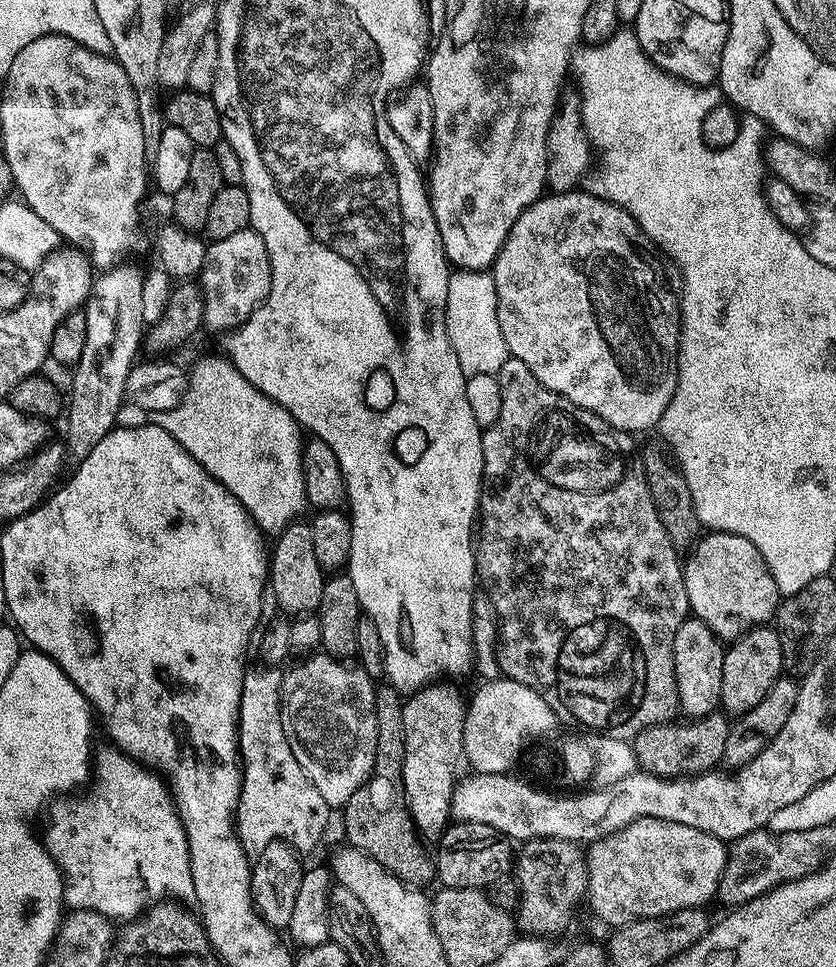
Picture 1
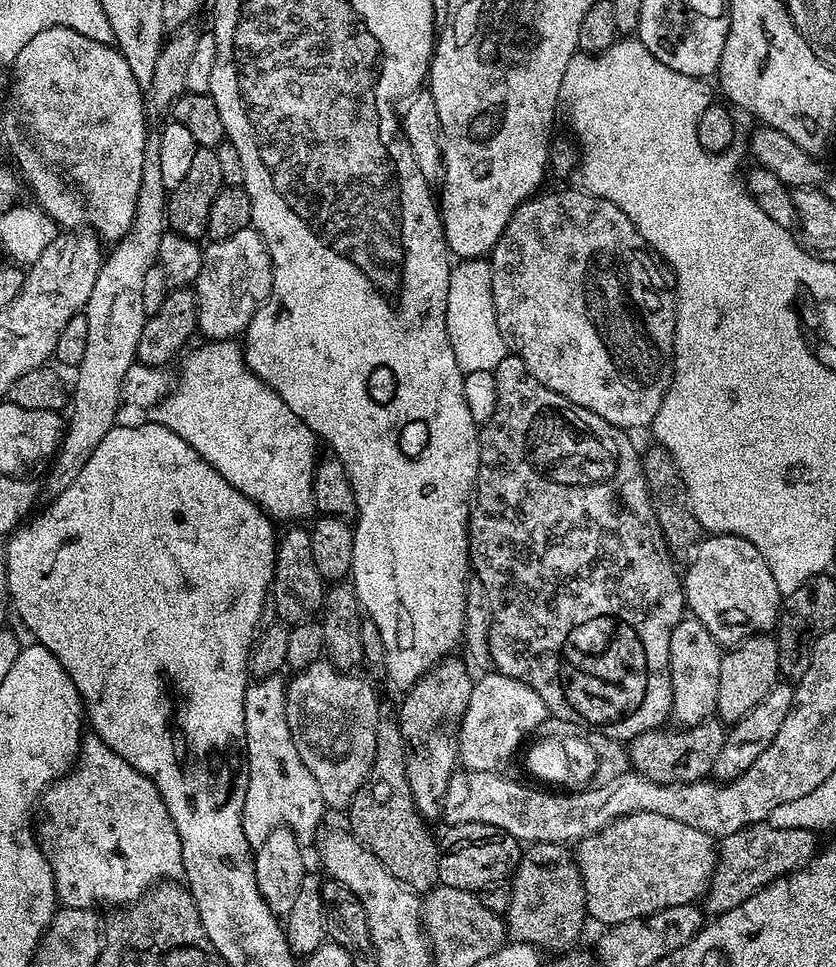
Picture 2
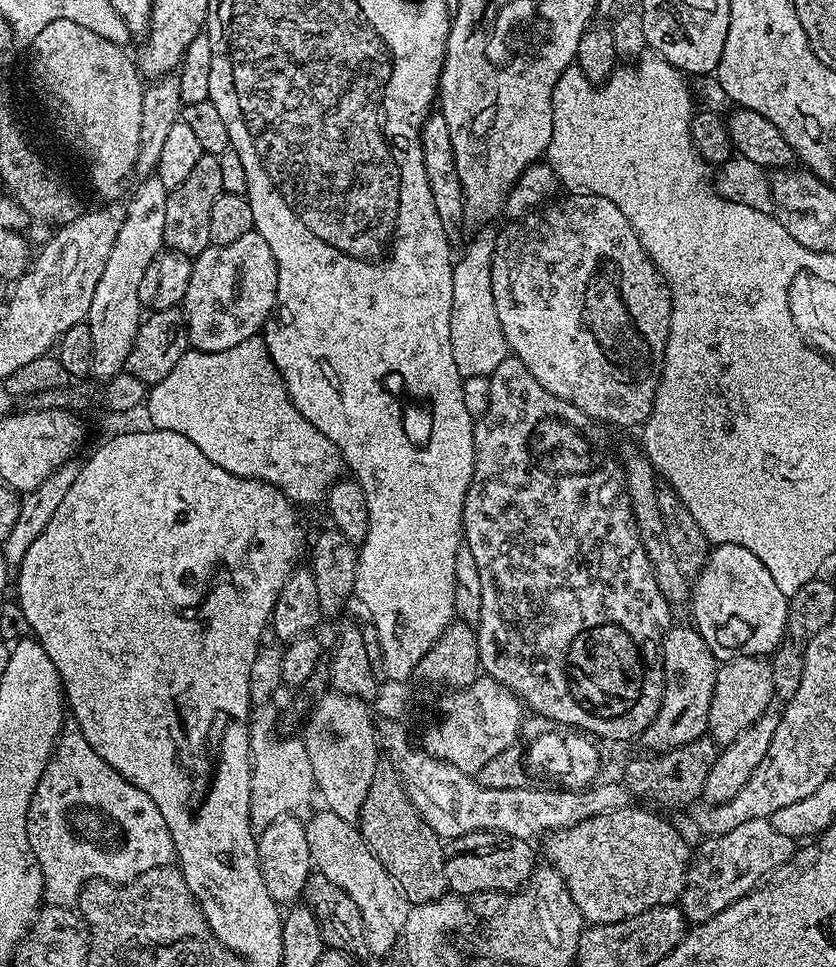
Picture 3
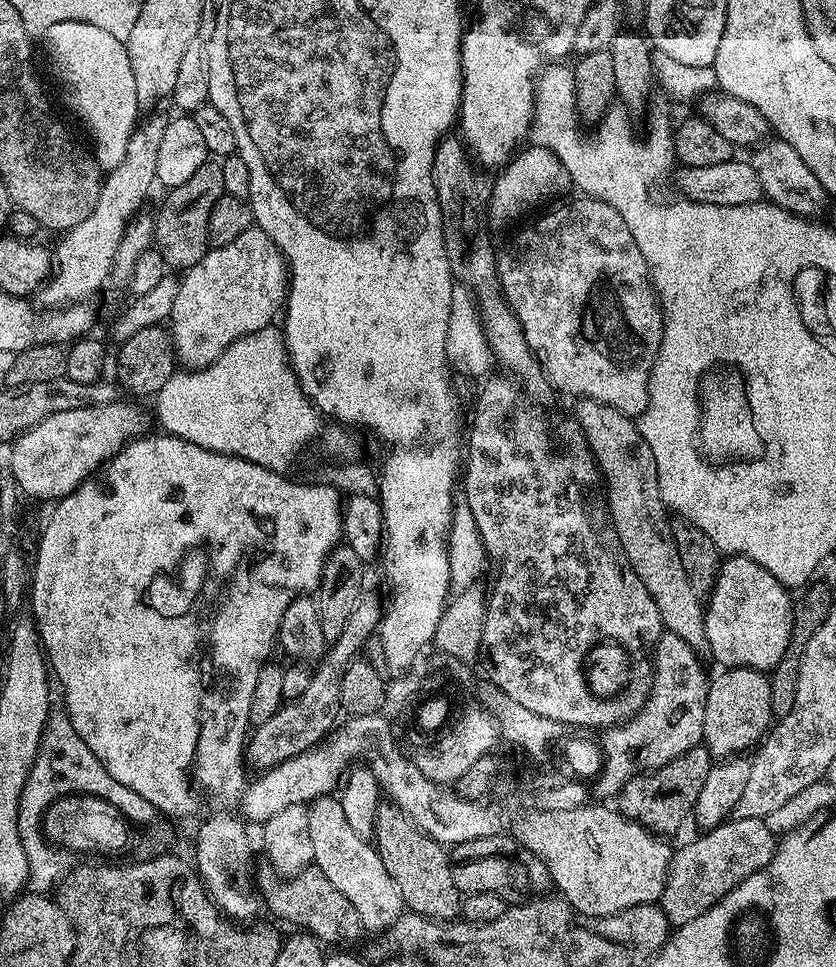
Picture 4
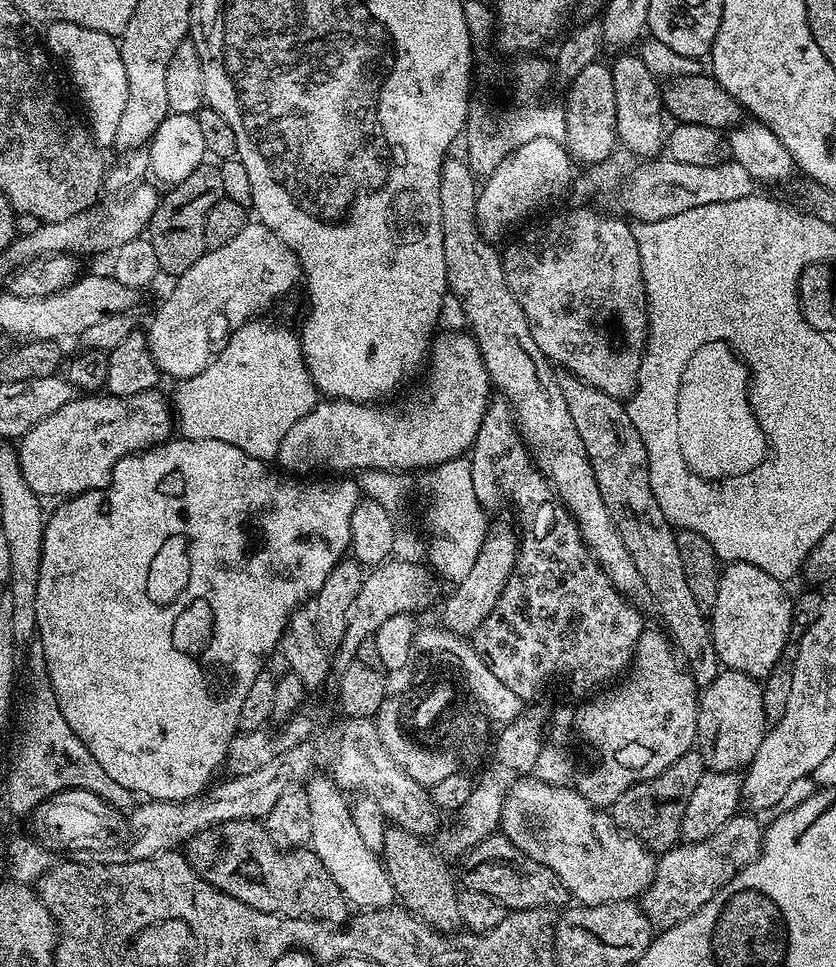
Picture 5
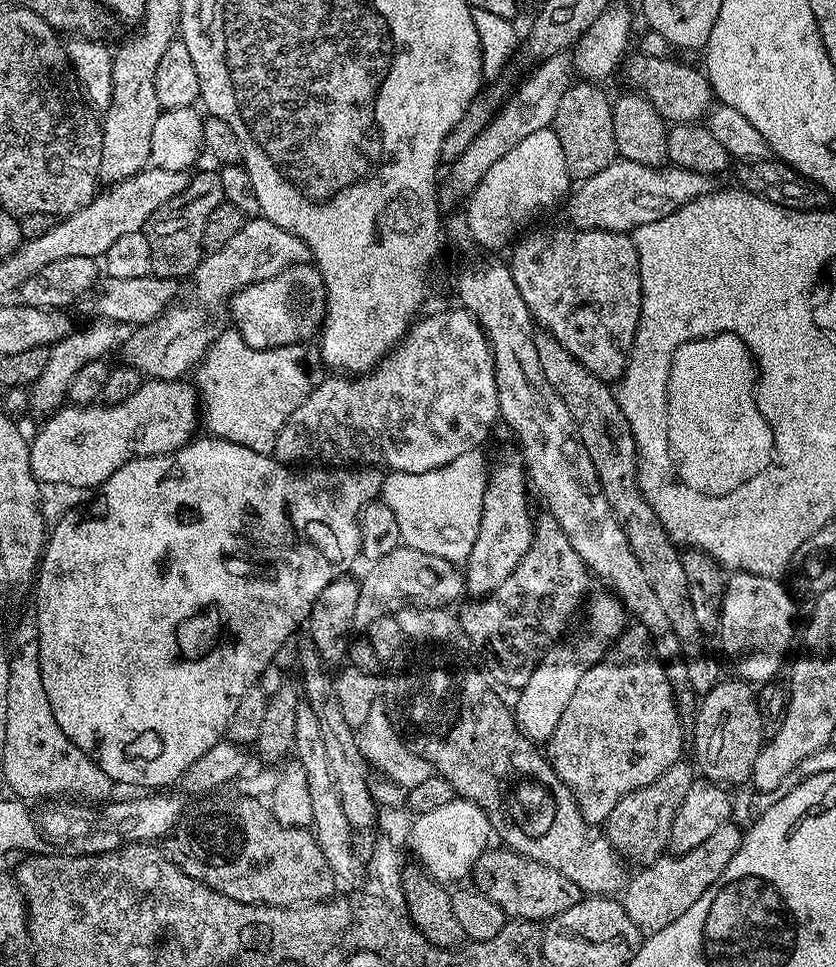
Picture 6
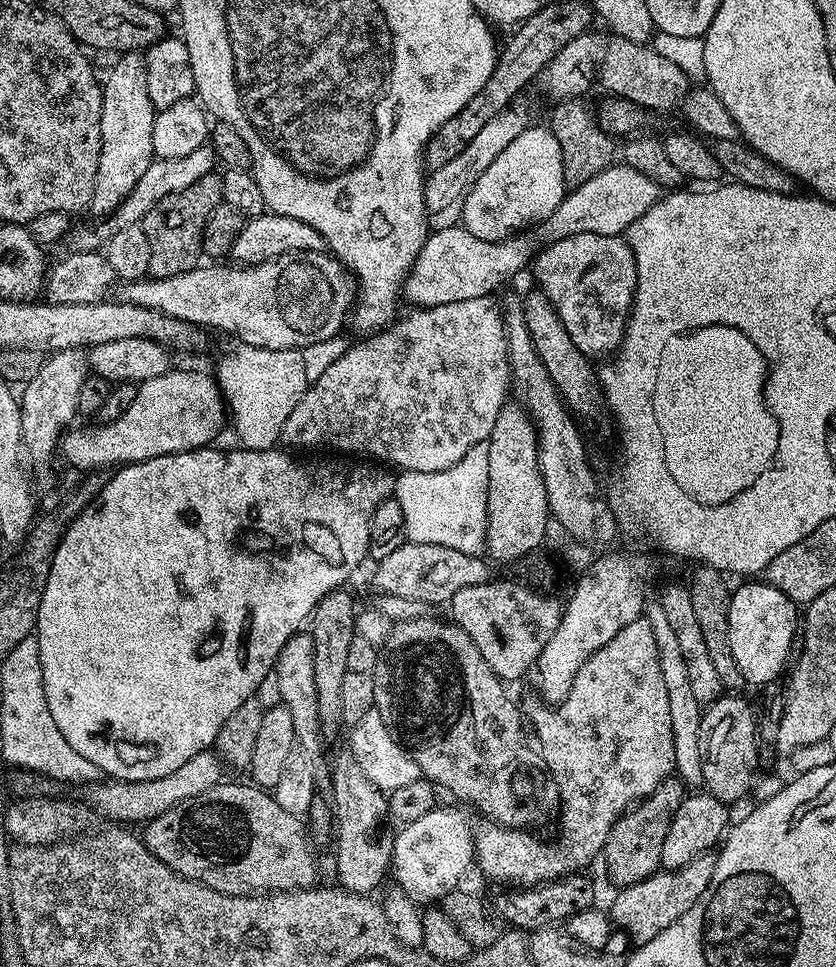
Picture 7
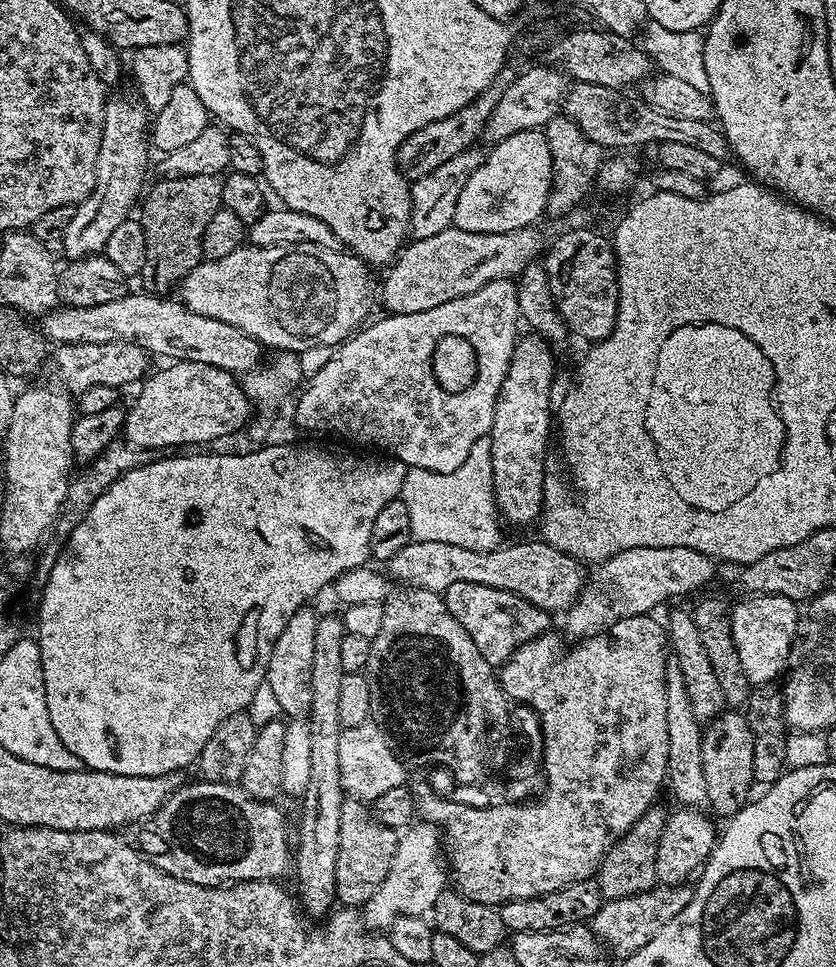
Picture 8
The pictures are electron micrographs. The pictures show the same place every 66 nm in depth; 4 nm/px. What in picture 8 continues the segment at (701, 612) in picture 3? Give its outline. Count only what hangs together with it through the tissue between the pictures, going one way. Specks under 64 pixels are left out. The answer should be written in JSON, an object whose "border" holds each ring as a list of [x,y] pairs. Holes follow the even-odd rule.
{"border":[[[753,596],[744,598],[740,605],[732,608],[732,633],[734,634],[734,646],[738,646],[738,659],[742,661],[742,670],[746,673],[746,678],[753,686],[761,684],[771,684],[777,678],[780,671],[785,671],[784,663],[788,660],[788,655],[792,652],[792,643],[797,643],[796,623],[802,620],[802,612],[798,609],[797,601],[781,596]]]}

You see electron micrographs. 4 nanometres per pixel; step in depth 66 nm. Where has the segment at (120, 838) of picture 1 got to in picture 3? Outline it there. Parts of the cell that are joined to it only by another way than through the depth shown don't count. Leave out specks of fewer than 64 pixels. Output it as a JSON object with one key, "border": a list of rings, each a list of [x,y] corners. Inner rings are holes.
{"border":[[[79,730],[68,731],[61,731],[46,770],[30,798],[30,810],[26,810],[26,838],[30,838],[30,851],[42,870],[43,903],[63,908],[72,908],[79,901],[80,889],[90,880],[128,884],[146,874],[146,870],[172,864],[176,854],[170,826],[166,826],[162,810],[154,806],[154,798],[126,782],[126,778],[86,742]],[[79,804],[97,808],[120,827],[124,835],[120,848],[99,848],[88,840],[80,840],[79,834],[68,825],[68,811]]]}

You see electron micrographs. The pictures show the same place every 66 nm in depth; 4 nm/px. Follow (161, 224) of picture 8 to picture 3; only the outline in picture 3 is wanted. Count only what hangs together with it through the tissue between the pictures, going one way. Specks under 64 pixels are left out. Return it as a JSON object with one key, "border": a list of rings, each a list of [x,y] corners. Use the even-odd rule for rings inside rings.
{"border":[[[207,154],[200,156],[194,165],[194,170],[190,170],[186,182],[171,189],[168,194],[164,242],[171,251],[195,258],[209,248],[212,244],[210,209],[214,207],[214,198],[218,198],[224,191],[220,158]]]}

